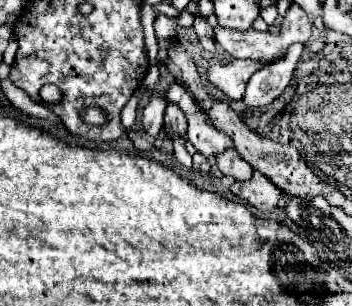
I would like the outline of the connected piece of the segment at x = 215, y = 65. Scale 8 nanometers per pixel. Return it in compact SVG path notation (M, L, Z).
M218 56L218 58L210 58L208 78L230 100L242 100L250 76L266 66L268 64L264 64L264 60L228 60L224 64L224 58Z

